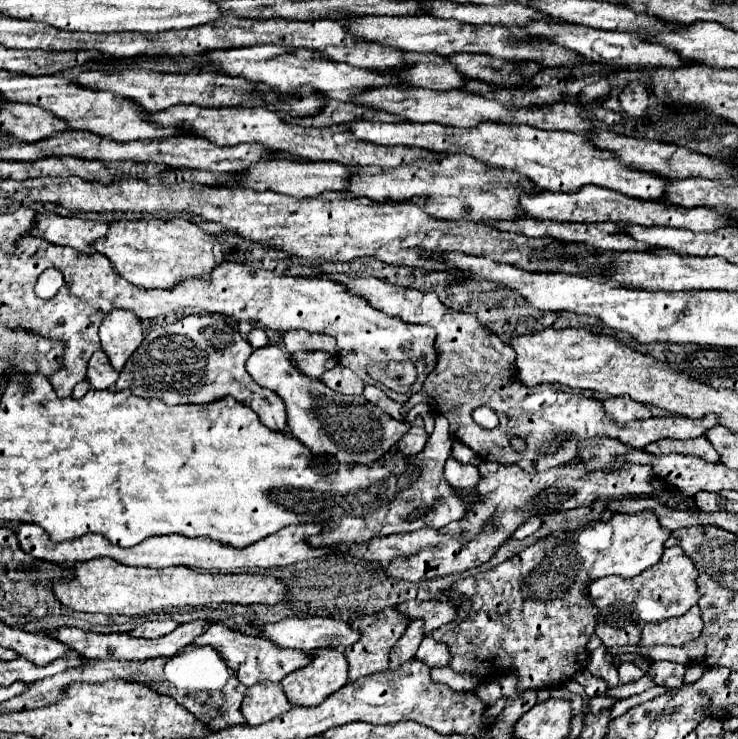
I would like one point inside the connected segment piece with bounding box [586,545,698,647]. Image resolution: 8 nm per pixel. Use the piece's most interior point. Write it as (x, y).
(668, 589)

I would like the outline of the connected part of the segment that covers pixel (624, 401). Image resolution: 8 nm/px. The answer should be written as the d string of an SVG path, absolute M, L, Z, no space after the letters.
M620 395L620 397L606 399L604 401L604 409L620 425L630 423L630 421L636 421L636 419L648 419L648 417L652 417L648 405L636 403L634 399L628 399L628 395Z

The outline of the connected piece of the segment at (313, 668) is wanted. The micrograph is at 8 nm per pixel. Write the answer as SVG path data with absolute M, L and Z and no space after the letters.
M336 649L314 651L314 661L284 677L280 683L292 705L314 707L348 683L346 657Z

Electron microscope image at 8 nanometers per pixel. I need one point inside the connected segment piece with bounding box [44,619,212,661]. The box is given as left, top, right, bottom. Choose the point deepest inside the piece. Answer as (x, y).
(93, 646)

